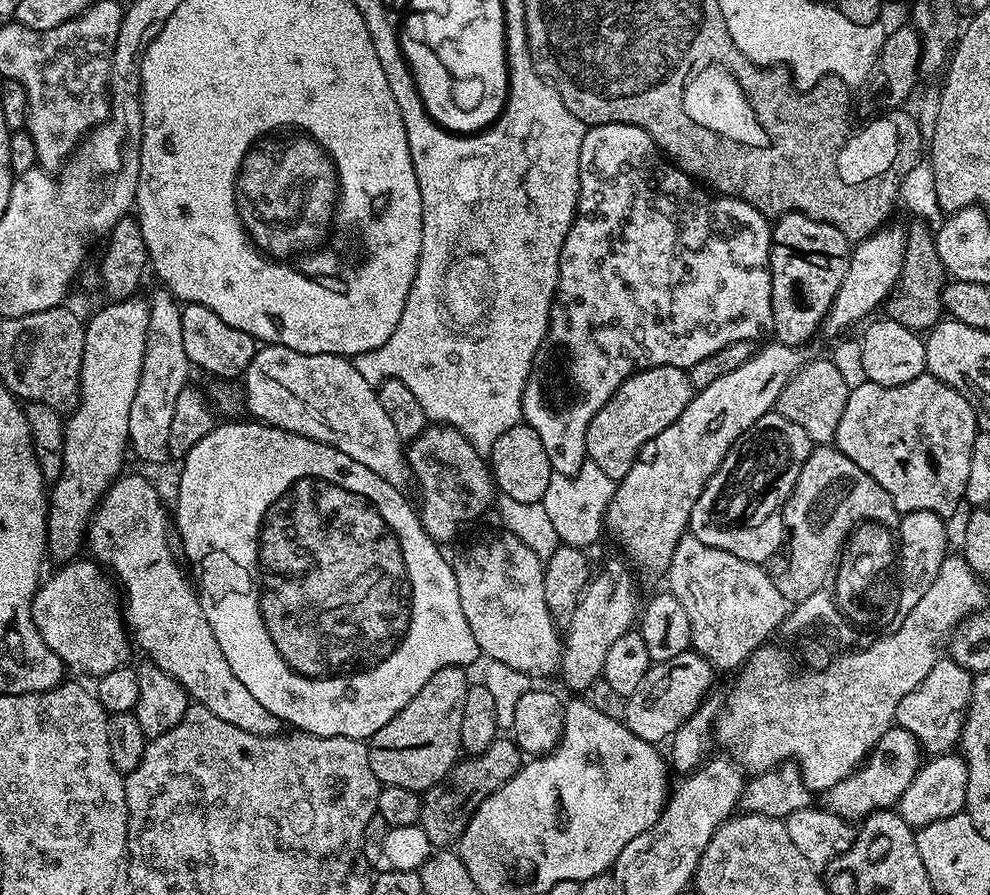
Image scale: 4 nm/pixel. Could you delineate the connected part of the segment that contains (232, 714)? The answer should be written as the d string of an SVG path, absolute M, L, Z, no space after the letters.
M121 475L119 480L109 486L108 493L101 498L99 506L92 513L88 522L86 548L93 552L89 553L96 563L115 577L122 589L122 615L135 647L137 644L148 655L145 657L151 663L174 677L195 703L210 710L210 714L222 718L222 722L230 722L230 726L238 726L238 730L246 730L246 734L277 735L281 731L282 721L270 714L270 710L266 710L266 706L262 706L262 702L258 702L254 694L250 694L250 690L238 682L234 670L230 670L230 662L226 662L226 654L222 654L222 646L218 646L218 638L214 638L210 622L206 622L197 589L190 583L189 577L188 580L184 577L172 553L172 544L168 541L170 512L164 509L159 490L144 476L128 475Z

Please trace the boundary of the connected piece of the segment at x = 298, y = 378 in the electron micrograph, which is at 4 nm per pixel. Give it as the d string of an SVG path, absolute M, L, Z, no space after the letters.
M264 344L257 347L254 358L250 362L250 366L244 372L242 377L244 383L244 392L242 388L242 398L248 402L248 408L253 412L255 419L261 424L269 424L271 428L281 428L287 432L293 432L299 436L308 436L311 440L317 440L323 444L328 444L331 448L342 450L342 454L350 454L350 458L354 458L354 462L362 462L362 466L366 466L366 470L374 470L374 474L378 474L386 482L390 482L390 486L401 490L407 489L410 484L410 473L408 470L408 458L406 455L405 441L401 440L398 430L394 430L394 422L390 422L390 417L386 415L386 410L382 407L379 391L371 384L366 382L366 378L362 378L362 374L358 374L355 363L347 356L335 356L334 354L302 354L298 350L290 350L281 344Z

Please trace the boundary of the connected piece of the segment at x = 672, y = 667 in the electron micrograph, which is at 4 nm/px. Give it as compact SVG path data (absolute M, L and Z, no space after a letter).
M695 650L678 654L678 658L670 658L661 664L653 664L646 674L646 678L642 678L638 690L634 690L634 694L627 697L625 704L628 705L625 706L624 713L622 713L624 724L631 732L638 734L638 738L651 744L659 745L660 740L667 741L696 713L701 704L709 699L711 692L708 691L712 688L712 675L714 675L714 669L711 662Z

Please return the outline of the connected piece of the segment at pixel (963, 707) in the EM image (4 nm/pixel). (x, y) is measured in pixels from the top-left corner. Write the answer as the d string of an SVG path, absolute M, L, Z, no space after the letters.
M951 658L937 659L924 681L914 686L902 702L898 702L895 723L914 734L914 738L922 742L925 753L951 753L959 745L960 731L964 729L964 715L968 712L973 679L973 673L958 666L958 662Z

